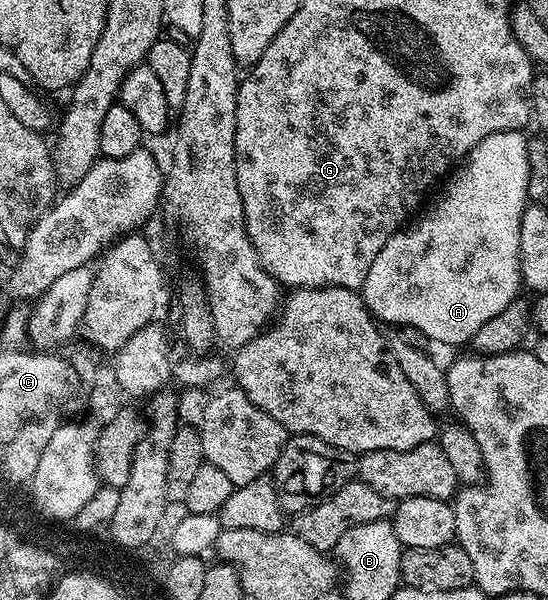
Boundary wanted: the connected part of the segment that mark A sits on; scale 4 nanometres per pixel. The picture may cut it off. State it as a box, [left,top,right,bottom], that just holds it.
[363,131,529,344]

